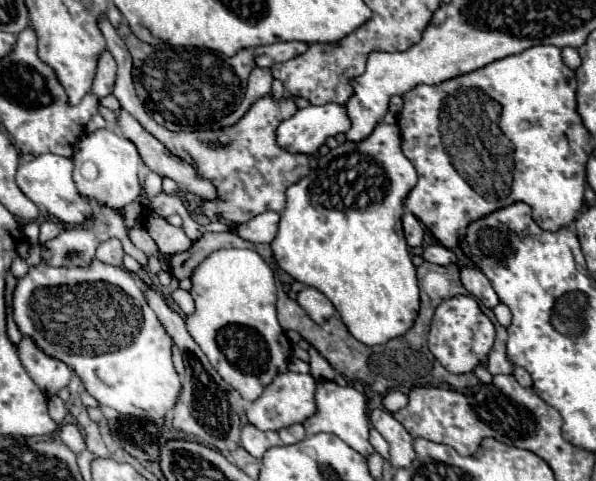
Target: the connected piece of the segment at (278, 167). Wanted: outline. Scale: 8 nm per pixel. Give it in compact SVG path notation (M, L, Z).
M106 17L100 21L100 29L106 37L106 47L114 55L118 63L118 77L114 85L114 95L120 101L120 107L126 109L142 127L146 127L164 147L170 149L172 155L186 153L198 171L200 177L208 179L214 187L218 197L200 201L200 209L208 219L222 217L228 223L246 223L254 215L264 211L282 211L286 205L286 189L288 185L296 183L298 179L306 177L310 173L310 155L304 153L290 153L276 141L276 127L280 121L290 119L298 107L292 97L276 99L272 93L260 97L250 111L230 127L222 129L196 129L196 131L168 131L164 125L158 125L150 113L144 109L142 101L136 97L134 83L132 83L132 57L116 33L116 29L110 25Z

